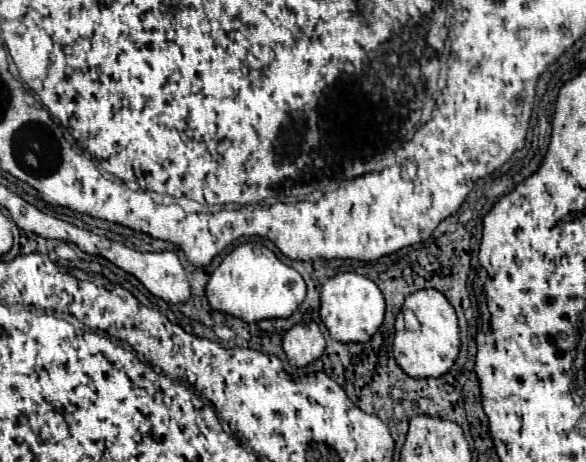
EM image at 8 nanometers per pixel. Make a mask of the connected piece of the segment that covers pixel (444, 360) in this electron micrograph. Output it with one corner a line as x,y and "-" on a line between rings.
419,289
413,295
409,295
403,303
403,311
413,311
421,323
419,331
407,331
403,323
403,313
399,313
395,321
395,341
393,341
393,355
399,363
399,367
409,375
417,379
425,377
441,377
447,373
459,353
459,327
457,327
457,315
451,303
445,299
443,293
437,289

